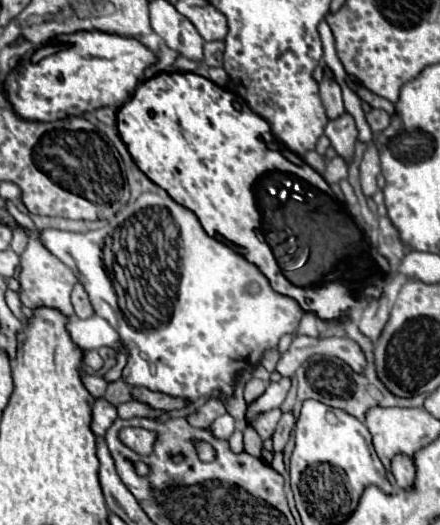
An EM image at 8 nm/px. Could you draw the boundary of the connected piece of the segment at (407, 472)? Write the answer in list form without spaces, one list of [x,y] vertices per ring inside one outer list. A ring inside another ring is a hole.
[[[399,453],[391,461],[391,473],[395,475],[395,481],[399,487],[409,489],[413,485],[413,477],[415,477],[415,465],[407,455]]]

